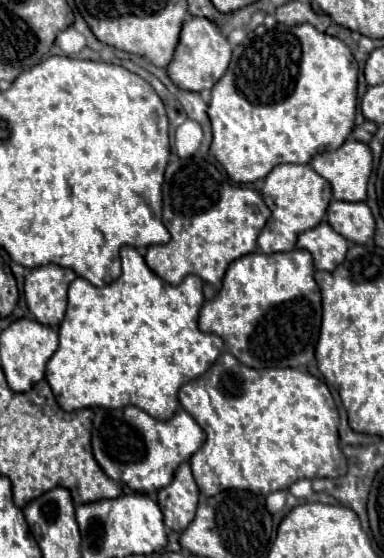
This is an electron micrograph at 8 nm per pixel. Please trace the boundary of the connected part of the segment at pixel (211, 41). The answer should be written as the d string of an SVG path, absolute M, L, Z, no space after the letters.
M190 17L182 27L178 49L166 71L176 87L186 91L204 91L212 89L214 83L226 73L230 57L232 57L232 47L228 39L222 35L222 31L204 17Z

